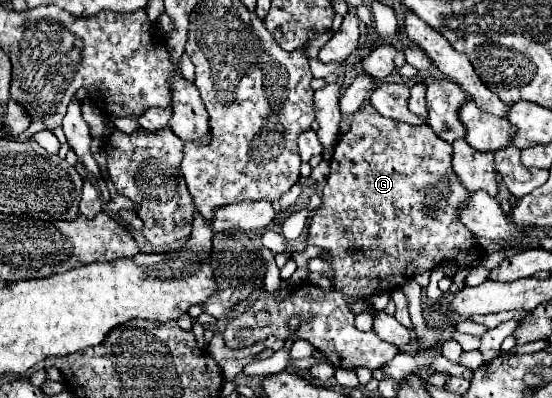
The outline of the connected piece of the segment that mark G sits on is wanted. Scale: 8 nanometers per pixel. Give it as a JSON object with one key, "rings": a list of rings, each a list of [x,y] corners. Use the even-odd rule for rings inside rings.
{"rings":[[[365,104],[363,110],[359,110],[359,112],[353,114],[353,118],[351,118],[351,130],[347,134],[339,136],[339,142],[337,142],[337,146],[333,150],[333,156],[331,156],[331,174],[329,174],[327,184],[323,188],[323,204],[315,210],[315,214],[311,218],[309,240],[307,240],[307,244],[315,244],[315,246],[319,246],[319,248],[323,248],[323,250],[329,252],[327,260],[331,262],[331,266],[335,270],[333,286],[337,286],[337,290],[349,292],[351,296],[355,296],[357,292],[369,292],[369,294],[375,294],[375,292],[393,292],[407,278],[411,278],[411,276],[415,276],[417,272],[423,272],[423,270],[433,270],[443,260],[455,260],[459,266],[469,266],[469,264],[473,264],[473,260],[479,258],[479,244],[477,244],[477,240],[473,240],[471,232],[457,220],[457,208],[461,204],[465,204],[467,190],[459,184],[457,176],[453,176],[451,156],[453,156],[453,148],[445,140],[441,140],[431,130],[429,124],[411,126],[411,124],[405,124],[405,122],[399,122],[399,120],[385,118],[371,104]],[[373,236],[379,236],[379,240],[373,242]],[[349,248],[359,248],[359,252],[357,254],[349,254]]]}

